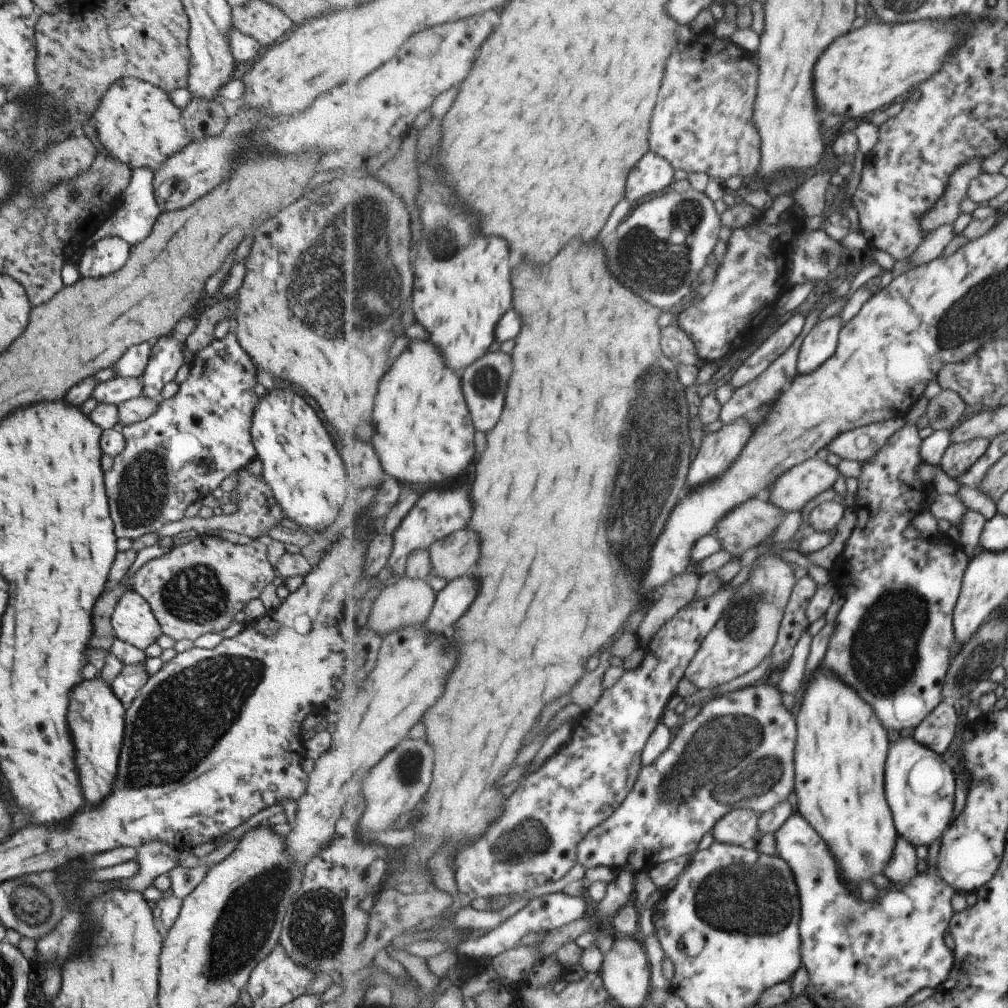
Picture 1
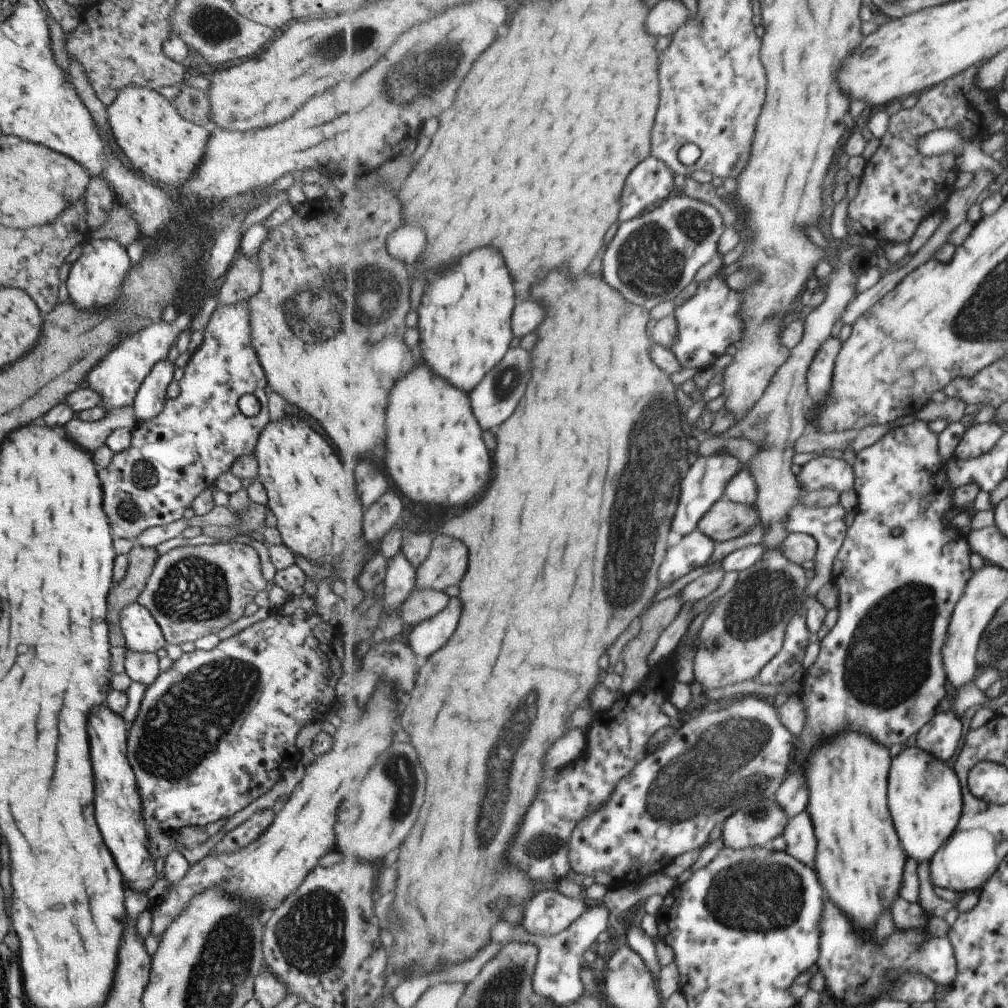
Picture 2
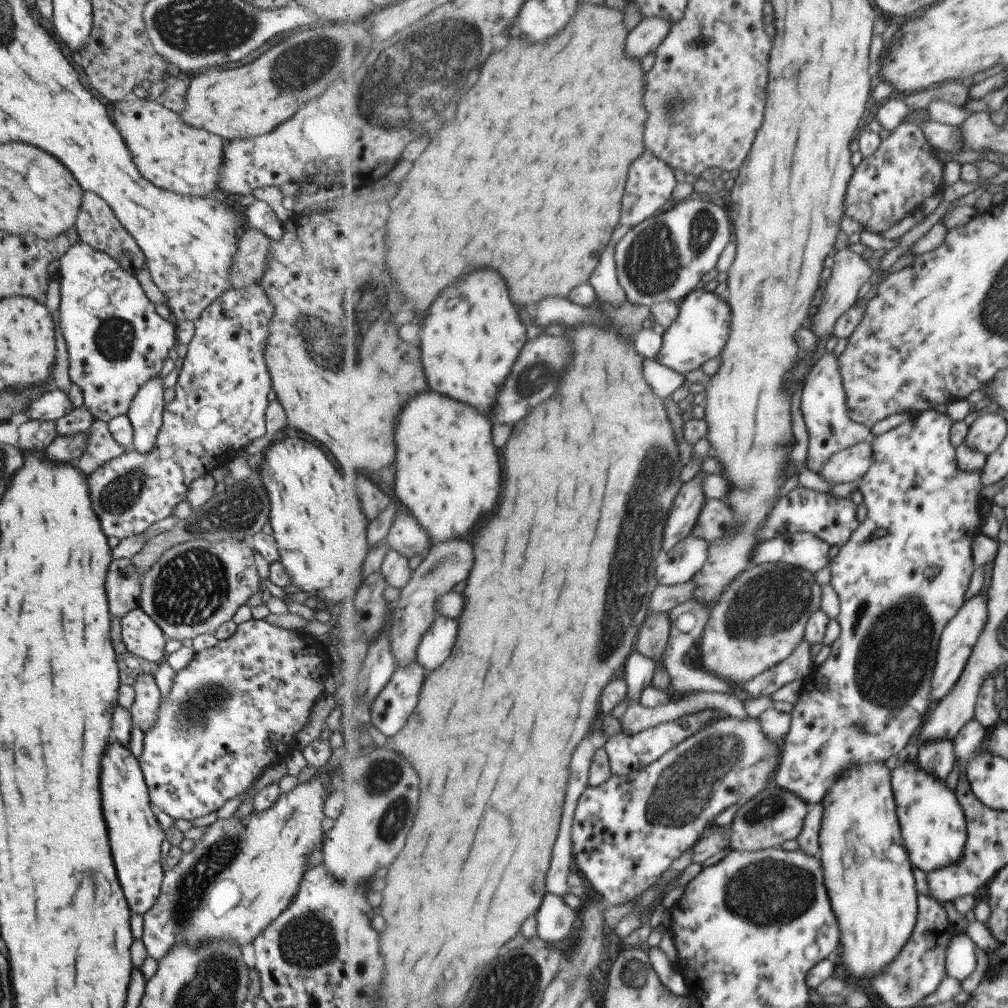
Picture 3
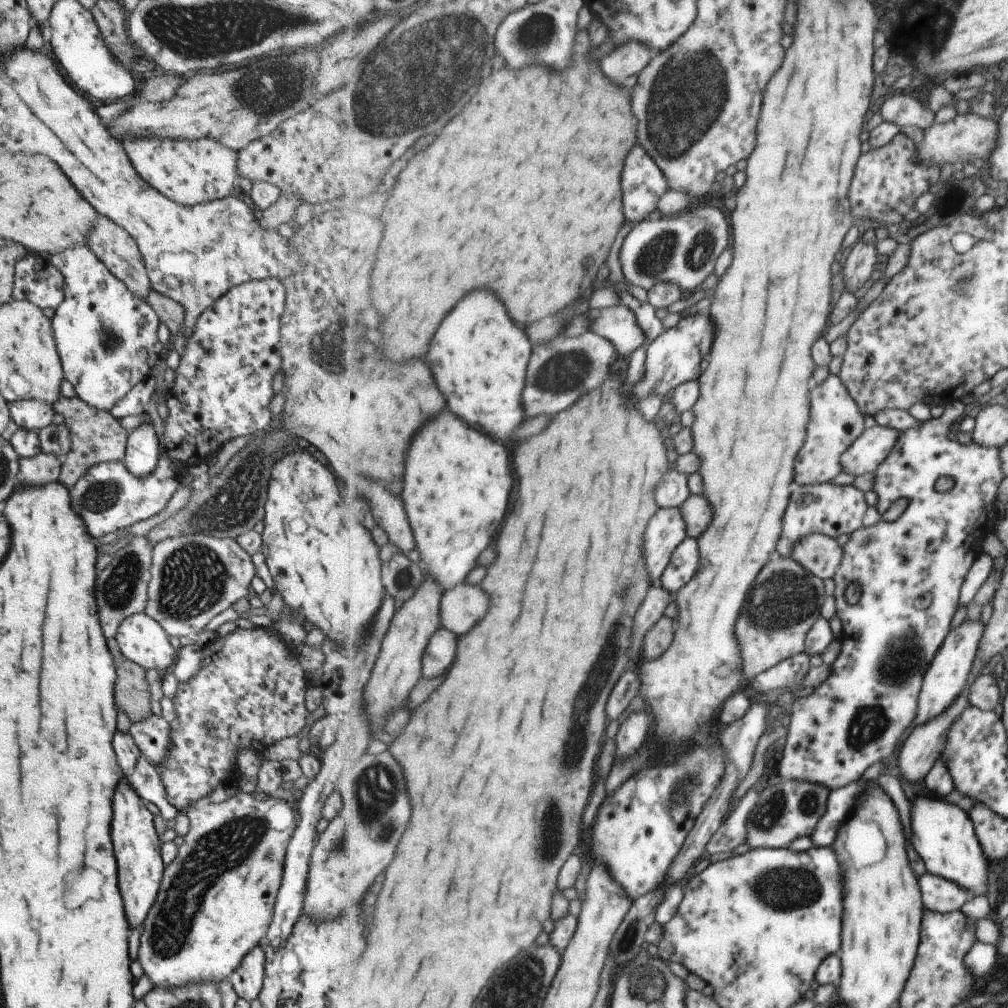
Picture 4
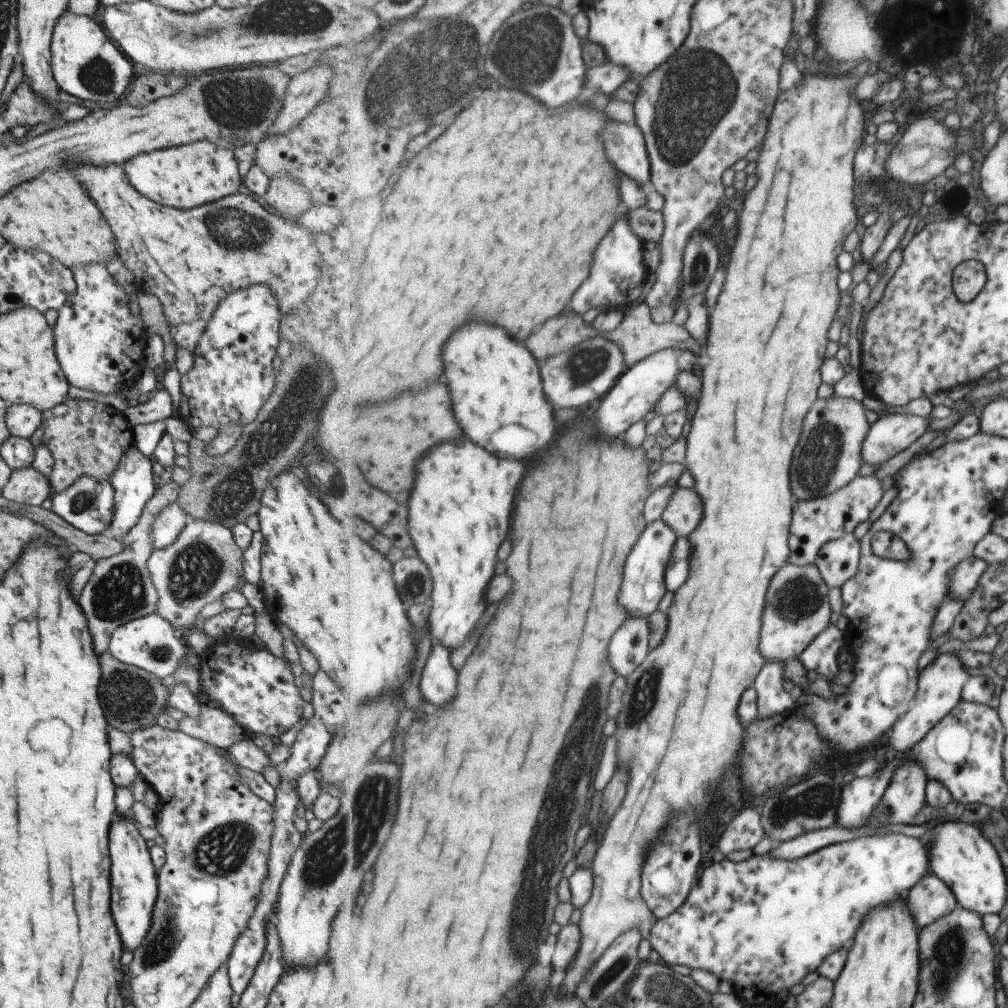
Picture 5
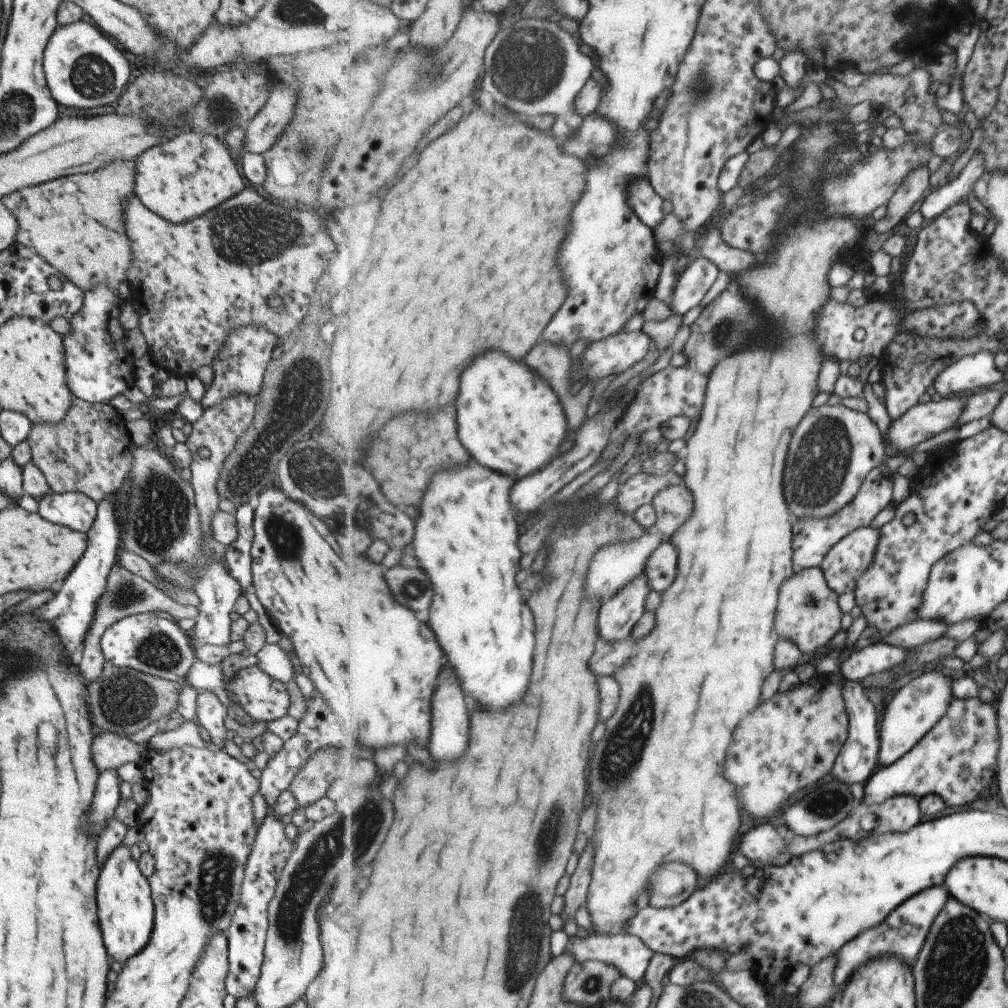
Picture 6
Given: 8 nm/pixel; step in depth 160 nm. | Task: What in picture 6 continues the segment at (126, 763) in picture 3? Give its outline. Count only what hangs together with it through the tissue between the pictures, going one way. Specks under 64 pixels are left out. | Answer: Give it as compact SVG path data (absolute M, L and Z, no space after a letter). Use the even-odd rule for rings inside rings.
M117 845L100 866L96 880L96 911L107 956L125 962L145 946L152 929L153 905L148 880L141 874L138 861L131 858L129 847Z

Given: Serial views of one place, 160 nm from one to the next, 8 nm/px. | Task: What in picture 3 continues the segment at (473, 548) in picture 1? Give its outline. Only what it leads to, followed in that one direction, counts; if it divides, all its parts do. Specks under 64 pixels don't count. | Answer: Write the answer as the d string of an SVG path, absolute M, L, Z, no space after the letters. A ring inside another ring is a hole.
M467 540L432 543L426 557L413 571L409 584L400 592L400 597L395 603L395 610L393 610L390 639L393 654L397 657L399 666L417 661L417 651L422 636L430 629L437 616L435 610L437 599L451 592L459 582L469 578L473 562L475 562L475 554Z

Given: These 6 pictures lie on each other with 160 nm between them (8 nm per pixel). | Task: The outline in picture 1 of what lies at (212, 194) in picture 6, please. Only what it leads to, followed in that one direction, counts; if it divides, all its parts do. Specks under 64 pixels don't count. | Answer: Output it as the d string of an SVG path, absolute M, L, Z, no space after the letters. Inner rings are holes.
M133 77L112 82L99 97L89 119L93 122L97 140L105 152L113 159L125 163L131 170L137 167L149 167L153 172L164 163L165 159L190 142L190 137L181 126L179 110L169 100L168 94L151 83Z

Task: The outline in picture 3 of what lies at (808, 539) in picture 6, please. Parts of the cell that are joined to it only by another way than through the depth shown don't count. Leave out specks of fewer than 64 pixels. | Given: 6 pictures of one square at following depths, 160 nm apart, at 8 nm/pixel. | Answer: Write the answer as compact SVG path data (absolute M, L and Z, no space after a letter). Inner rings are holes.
M797 485L795 492L783 496L777 502L773 516L769 516L767 523L760 528L760 536L762 541L768 541L782 534L803 531L822 538L836 551L851 540L853 533L859 528L860 524L857 520L857 504L853 502L853 499L837 499L833 498L828 492L809 490Z

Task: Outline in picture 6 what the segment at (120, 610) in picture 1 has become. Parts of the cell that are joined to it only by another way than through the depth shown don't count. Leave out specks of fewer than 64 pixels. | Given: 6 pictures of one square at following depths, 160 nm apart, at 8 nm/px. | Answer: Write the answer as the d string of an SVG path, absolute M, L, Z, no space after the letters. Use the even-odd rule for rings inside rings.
M152 612L129 615L109 625L99 639L99 648L105 662L114 667L133 669L143 675L176 683L184 678L191 664L198 660L187 634L165 615Z

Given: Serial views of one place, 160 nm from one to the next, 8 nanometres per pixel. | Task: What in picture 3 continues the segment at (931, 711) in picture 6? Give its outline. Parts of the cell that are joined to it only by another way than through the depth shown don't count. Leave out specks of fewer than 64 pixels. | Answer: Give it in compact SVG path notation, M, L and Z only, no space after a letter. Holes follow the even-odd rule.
M988 594L973 595L964 602L964 606L952 618L951 622L945 627L944 634L940 640L938 650L937 668L934 670L933 677L933 700L939 703L945 696L952 691L952 688L959 682L961 675L964 674L965 667L968 666L972 652L976 644L980 642L980 636L984 634L988 623Z

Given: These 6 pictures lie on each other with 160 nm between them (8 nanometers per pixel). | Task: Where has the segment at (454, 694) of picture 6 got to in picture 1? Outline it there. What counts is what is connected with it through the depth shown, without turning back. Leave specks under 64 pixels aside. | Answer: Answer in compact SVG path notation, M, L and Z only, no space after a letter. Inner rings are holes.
M460 576L448 581L437 593L434 609L423 626L432 633L445 632L471 608L479 594L479 582L473 576Z

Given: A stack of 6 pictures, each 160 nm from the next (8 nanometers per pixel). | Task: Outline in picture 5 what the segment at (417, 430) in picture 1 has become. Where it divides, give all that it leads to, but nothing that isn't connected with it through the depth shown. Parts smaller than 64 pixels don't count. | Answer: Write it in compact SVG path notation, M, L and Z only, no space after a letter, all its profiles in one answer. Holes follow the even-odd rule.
M467 438L461 442L439 444L433 452L429 452L429 456L425 456L425 460L421 460L417 468L417 484L408 504L409 532L418 557L429 566L435 582L433 608L430 608L431 634L449 648L461 646L463 638L469 638L487 610L485 590L495 574L499 546L511 528L515 496L525 476L525 468L527 466L523 462L493 456Z

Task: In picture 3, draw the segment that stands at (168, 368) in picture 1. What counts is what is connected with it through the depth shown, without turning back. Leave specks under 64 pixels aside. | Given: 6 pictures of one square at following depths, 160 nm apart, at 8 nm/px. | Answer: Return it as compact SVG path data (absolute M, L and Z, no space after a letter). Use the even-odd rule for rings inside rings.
M158 375L145 381L130 400L126 417L131 423L130 448L146 453L154 445L164 407L163 381Z

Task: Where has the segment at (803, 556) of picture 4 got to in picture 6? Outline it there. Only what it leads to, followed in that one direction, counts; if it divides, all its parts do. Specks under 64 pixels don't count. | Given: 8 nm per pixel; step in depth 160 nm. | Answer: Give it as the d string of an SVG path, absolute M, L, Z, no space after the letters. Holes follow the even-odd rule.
M861 527L840 540L820 566L833 590L839 594L854 592L857 581L874 561L880 532L873 527Z

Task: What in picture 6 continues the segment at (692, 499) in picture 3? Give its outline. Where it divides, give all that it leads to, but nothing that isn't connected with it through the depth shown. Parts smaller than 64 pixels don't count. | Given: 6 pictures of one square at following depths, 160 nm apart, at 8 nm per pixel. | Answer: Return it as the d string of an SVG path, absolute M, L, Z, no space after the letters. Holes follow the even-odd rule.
M645 570L645 574L605 602L599 618L601 636L609 641L620 641L631 636L635 625L647 612L647 599L652 592Z

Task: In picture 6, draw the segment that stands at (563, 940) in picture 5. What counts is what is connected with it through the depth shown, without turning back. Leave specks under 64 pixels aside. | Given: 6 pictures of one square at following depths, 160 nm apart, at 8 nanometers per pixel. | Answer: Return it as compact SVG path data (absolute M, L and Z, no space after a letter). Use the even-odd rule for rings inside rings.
M619 933L613 936L593 934L585 938L574 936L569 939L565 952L574 956L575 963L594 960L614 964L623 976L630 977L638 985L644 983L649 963L655 956L654 950L651 950L640 936L629 933Z

